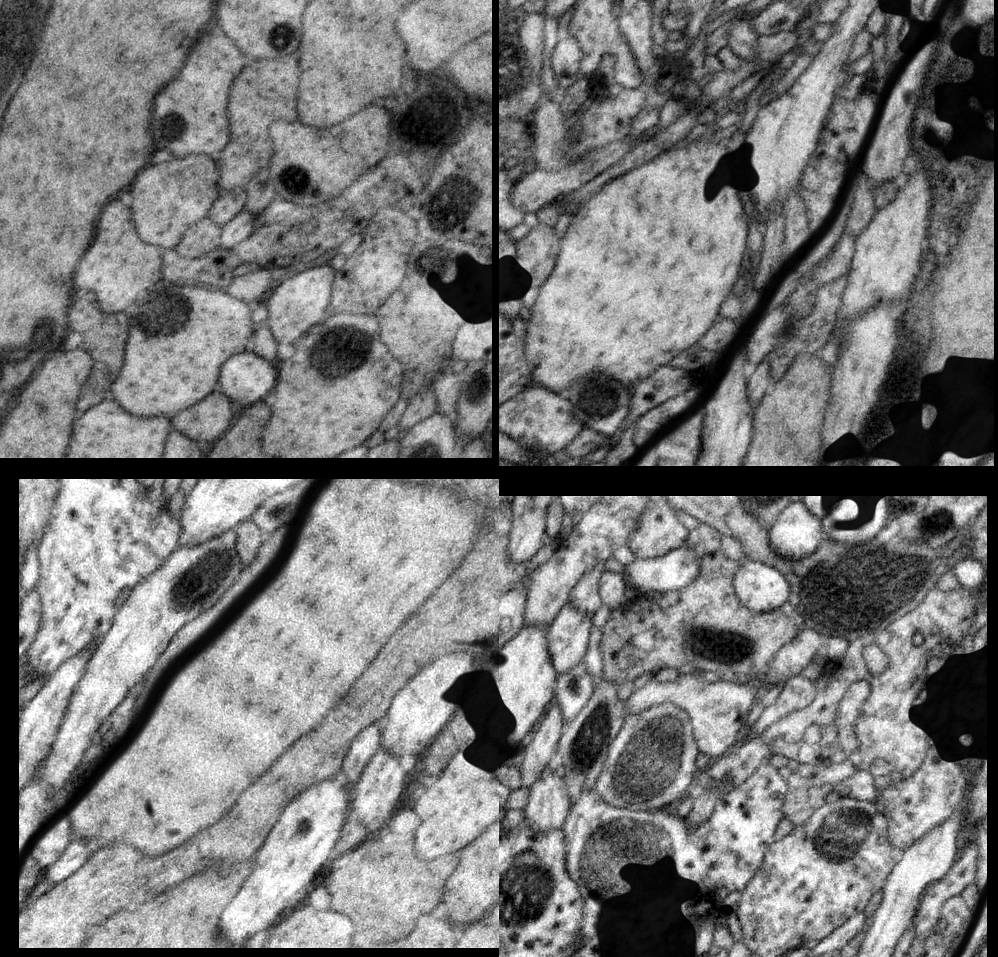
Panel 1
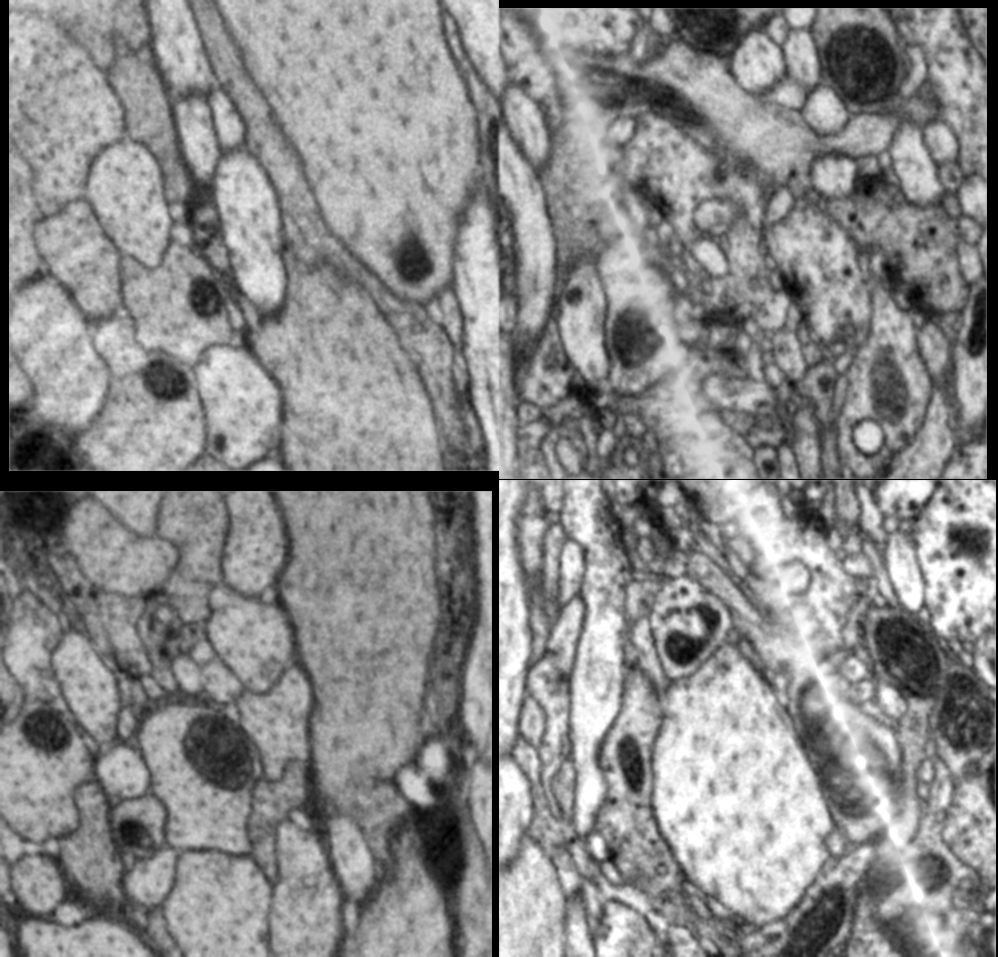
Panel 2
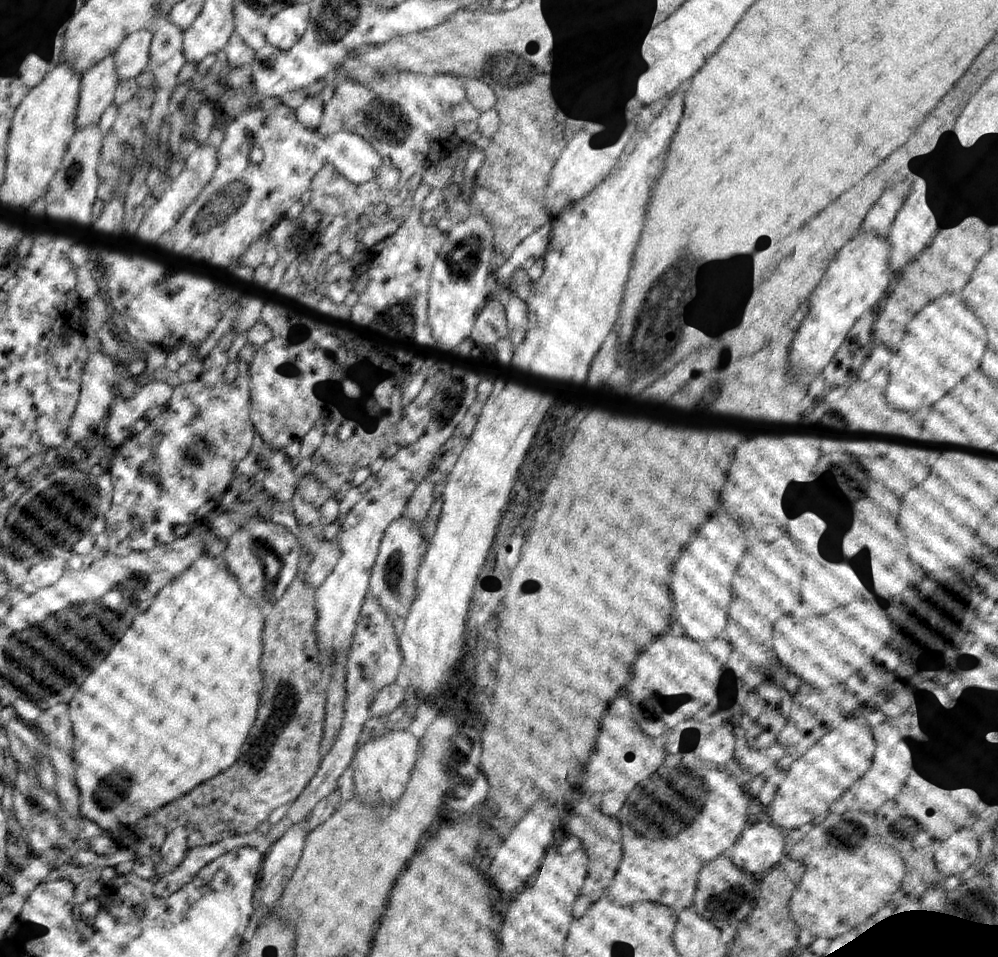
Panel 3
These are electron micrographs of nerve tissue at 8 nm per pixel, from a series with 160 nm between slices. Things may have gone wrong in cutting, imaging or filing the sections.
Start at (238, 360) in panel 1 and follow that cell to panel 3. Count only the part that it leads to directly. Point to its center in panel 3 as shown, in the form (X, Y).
(759, 848)

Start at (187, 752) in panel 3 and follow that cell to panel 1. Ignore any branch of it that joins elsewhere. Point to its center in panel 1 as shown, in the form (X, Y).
(642, 273)

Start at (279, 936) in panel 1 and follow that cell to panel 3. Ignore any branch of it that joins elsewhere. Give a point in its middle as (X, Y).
(763, 479)

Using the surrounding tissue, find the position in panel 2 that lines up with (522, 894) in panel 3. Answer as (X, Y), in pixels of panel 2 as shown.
(333, 859)

